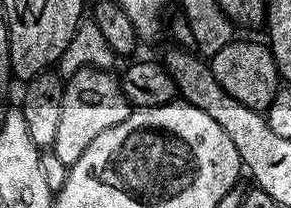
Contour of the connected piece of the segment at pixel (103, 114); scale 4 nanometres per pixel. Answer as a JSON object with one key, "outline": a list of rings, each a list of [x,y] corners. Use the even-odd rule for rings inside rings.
{"outline":[[[83,67],[74,75],[68,76],[63,93],[63,110],[59,116],[59,126],[55,132],[52,151],[59,161],[63,161],[66,169],[72,167],[79,157],[83,157],[87,145],[103,133],[103,129],[111,129],[111,125],[119,125],[119,121],[127,121],[131,105],[121,91],[121,80],[109,69],[99,67]]]}

